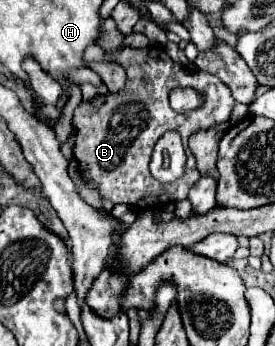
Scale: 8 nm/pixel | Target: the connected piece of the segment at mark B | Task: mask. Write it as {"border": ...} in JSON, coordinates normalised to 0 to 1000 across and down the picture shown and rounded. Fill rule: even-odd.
{"border":[[[535,133],[513,145],[447,139],[411,156],[389,150],[382,173],[418,173],[455,191],[462,243],[425,272],[404,272],[360,318],[338,318],[324,295],[295,295],[273,318],[273,370],[287,382],[273,405],[273,457],[295,474],[302,514],[353,538],[367,572],[484,601],[571,601],[680,572],[687,543],[724,520],[724,491],[680,474],[673,526],[585,532],[542,503],[535,486],[549,434],[607,376],[658,382],[658,399],[680,416],[680,399],[709,376],[833,347],[855,283],[789,220],[745,208],[673,214],[673,191],[629,179],[585,133]],[[644,249],[702,249],[745,283],[745,295],[709,318],[665,329],[636,324],[615,306],[615,266]]]}

